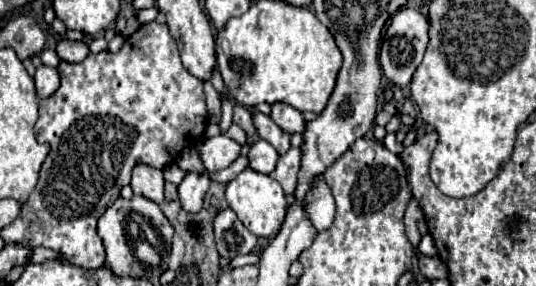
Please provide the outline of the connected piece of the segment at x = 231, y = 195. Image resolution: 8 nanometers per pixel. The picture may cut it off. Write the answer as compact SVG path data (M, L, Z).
M245 168L235 180L231 180L227 184L227 192L225 192L227 204L235 210L235 214L239 216L239 220L245 224L245 228L249 232L253 232L259 238L273 238L283 220L285 220L285 212L287 212L287 200L283 194L283 188L279 182L275 182L271 176L259 174L255 170Z

